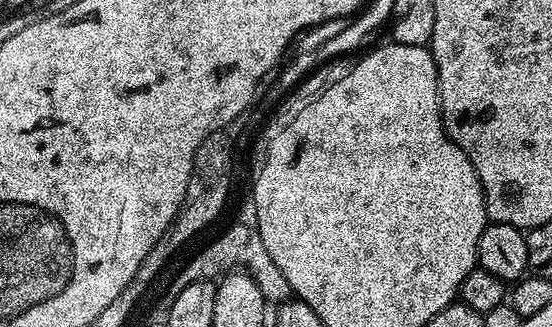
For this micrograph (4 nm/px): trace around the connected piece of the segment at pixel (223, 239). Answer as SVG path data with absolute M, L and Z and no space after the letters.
M234 223L223 235L218 235L203 251L198 251L186 263L186 268L170 283L171 292L184 289L184 285L192 285L192 281L217 281L223 275L242 272L253 277L256 285L260 285L260 293L264 293L267 304L281 305L291 298L288 277L280 273L276 261L268 253L264 241L260 237L257 226L246 223Z

